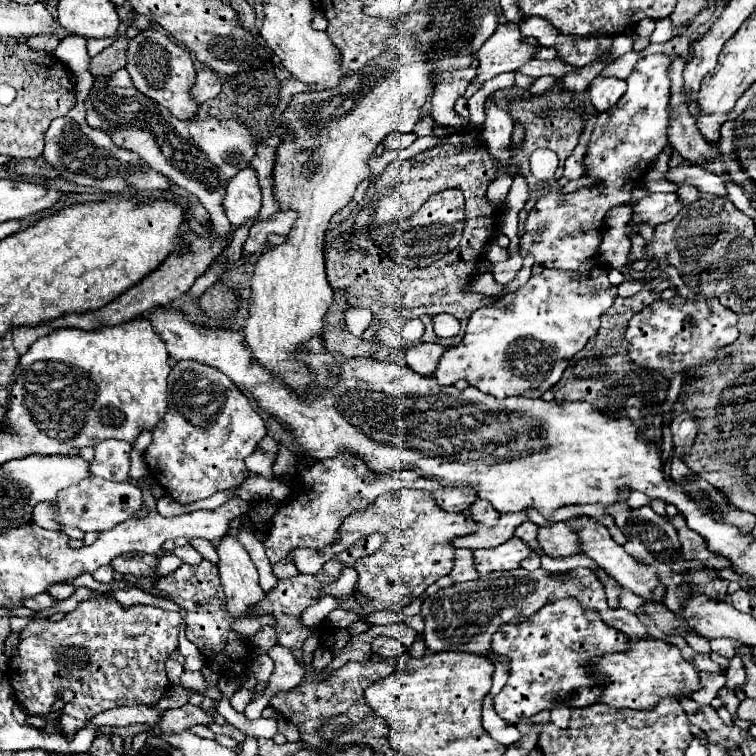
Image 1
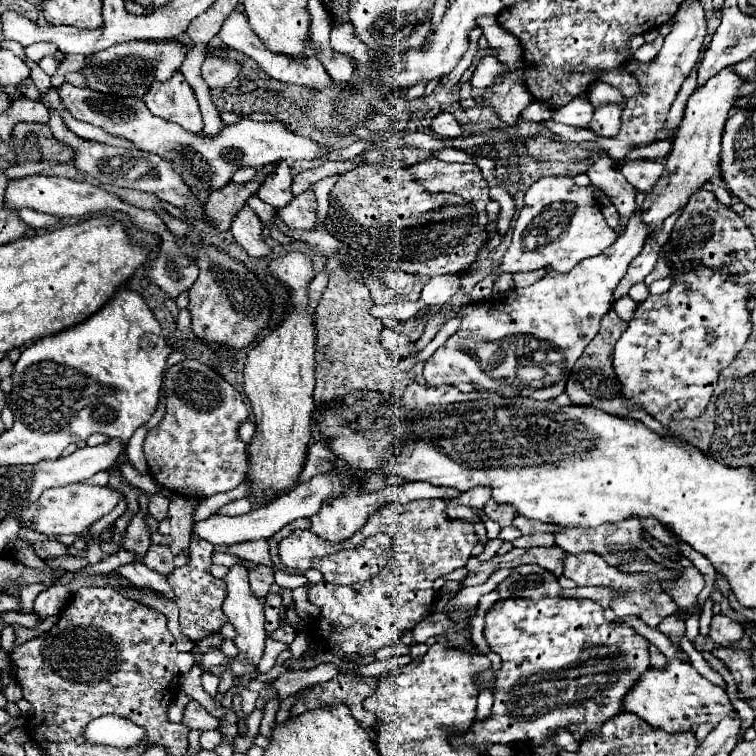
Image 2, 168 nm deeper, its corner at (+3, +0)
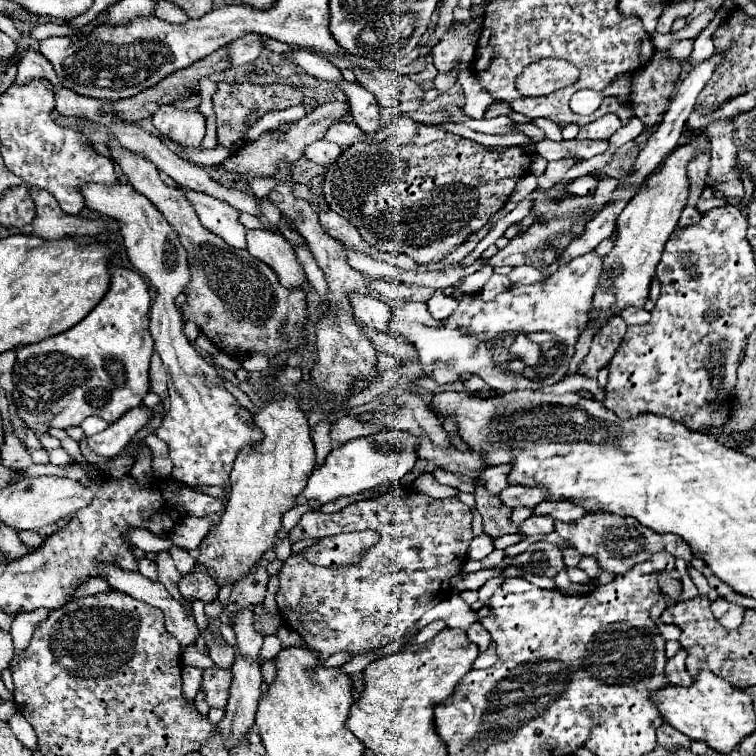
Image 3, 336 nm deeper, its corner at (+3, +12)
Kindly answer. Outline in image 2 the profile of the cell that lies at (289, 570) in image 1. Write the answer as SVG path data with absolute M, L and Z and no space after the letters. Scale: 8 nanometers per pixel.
M258 564L254 570L250 570L250 588L254 596L258 596L260 600L264 600L272 584L274 584L274 570L270 566Z

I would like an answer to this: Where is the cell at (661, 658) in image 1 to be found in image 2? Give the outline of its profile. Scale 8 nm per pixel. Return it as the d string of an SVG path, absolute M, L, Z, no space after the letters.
M670 658L664 668L654 668L650 666L644 676L630 688L630 692L624 696L624 708L628 712L634 712L654 728L664 728L666 732L682 732L682 730L692 730L694 726L702 722L712 722L714 726L726 718L734 716L734 708L728 700L728 694L702 678L692 664L682 662L678 658Z

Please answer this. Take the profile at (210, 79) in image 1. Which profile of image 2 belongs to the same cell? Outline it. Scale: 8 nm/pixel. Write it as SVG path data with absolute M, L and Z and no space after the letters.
M206 58L202 64L202 78L210 88L228 86L240 72L240 66L222 58Z

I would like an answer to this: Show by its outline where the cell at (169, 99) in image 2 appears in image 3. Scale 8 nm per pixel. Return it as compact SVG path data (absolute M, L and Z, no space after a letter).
M162 104L160 110L154 112L152 124L160 136L184 148L198 148L206 134L206 120L198 110L180 110L170 104Z

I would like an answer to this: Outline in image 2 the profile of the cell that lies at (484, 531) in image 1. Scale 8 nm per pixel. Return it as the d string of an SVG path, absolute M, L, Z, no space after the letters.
M514 518L512 526L520 530L520 534L532 534L532 532L556 532L556 524L546 524L540 520L528 520L528 518Z

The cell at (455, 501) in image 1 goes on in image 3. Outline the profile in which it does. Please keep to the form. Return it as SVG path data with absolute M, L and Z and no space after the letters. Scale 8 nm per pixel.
M500 464L500 466L490 466L484 472L484 486L490 494L500 494L502 488L510 486L508 484L508 474L510 474L510 466L508 464Z

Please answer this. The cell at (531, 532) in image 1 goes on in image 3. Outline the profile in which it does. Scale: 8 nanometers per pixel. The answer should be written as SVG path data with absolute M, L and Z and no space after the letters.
M530 516L528 520L524 520L520 524L520 528L524 530L524 536L532 536L532 534L550 534L554 532L554 518L550 516Z

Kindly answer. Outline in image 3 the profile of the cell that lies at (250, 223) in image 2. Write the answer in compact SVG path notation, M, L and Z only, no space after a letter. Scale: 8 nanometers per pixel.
M248 230L248 252L268 264L282 286L296 290L302 288L308 292L308 282L302 264L296 258L294 246L278 232L268 230Z

